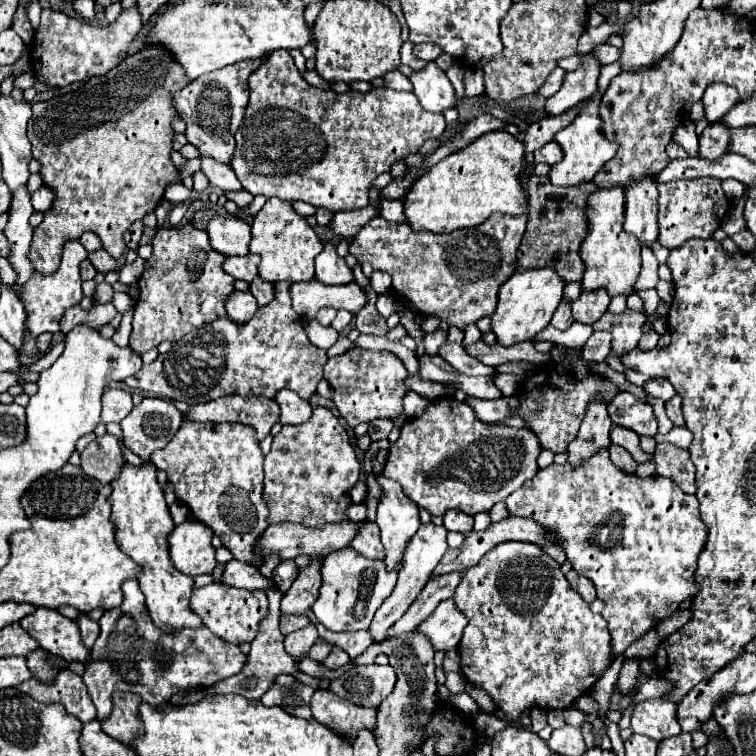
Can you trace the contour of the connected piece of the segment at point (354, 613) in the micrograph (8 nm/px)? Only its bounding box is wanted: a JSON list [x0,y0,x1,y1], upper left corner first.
[313,546,401,632]

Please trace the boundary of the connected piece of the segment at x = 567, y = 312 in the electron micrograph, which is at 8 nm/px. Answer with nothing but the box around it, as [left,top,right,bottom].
[551,300,575,330]

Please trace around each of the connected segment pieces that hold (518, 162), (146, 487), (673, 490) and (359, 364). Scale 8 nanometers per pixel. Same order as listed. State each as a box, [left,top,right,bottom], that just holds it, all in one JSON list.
[[403,130,527,234],[111,462,201,632],[505,450,707,660],[325,348,409,428]]

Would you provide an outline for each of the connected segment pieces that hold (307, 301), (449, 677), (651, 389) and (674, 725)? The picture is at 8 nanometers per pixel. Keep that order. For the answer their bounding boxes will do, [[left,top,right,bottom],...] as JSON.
[[291,282,367,318],[445,671,466,695],[645,378,675,402],[631,698,681,740]]

